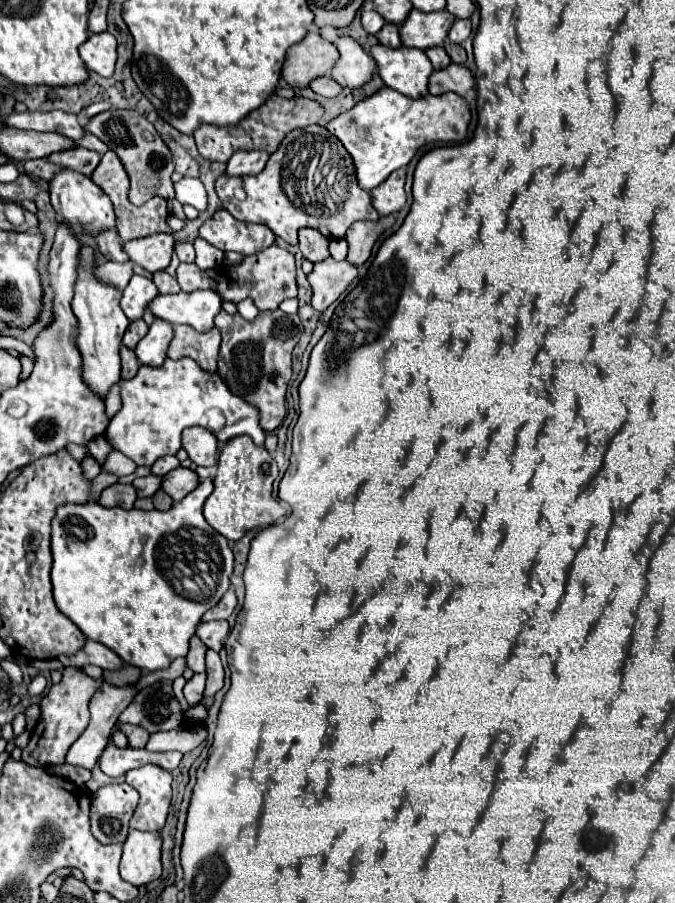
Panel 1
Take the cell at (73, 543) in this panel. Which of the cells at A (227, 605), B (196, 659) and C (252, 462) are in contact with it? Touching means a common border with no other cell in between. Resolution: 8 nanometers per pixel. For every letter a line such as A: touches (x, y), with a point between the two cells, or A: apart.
A: touches (214, 605)
B: touches (188, 645)
C: touches (205, 518)

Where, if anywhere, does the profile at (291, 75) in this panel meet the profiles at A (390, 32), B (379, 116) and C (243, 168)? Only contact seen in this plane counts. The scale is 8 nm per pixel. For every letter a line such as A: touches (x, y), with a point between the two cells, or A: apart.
A: apart
B: apart
C: apart

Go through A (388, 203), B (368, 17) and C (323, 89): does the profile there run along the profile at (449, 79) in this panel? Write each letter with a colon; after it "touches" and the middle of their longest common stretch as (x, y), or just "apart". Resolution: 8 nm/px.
A: apart
B: apart
C: apart

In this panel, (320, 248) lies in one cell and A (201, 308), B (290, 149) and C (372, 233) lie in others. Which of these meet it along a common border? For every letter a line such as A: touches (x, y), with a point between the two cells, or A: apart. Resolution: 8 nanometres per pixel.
A: apart
B: touches (315, 229)
C: apart

